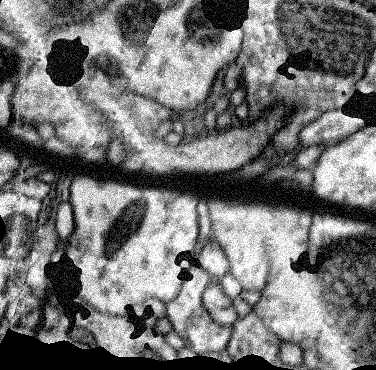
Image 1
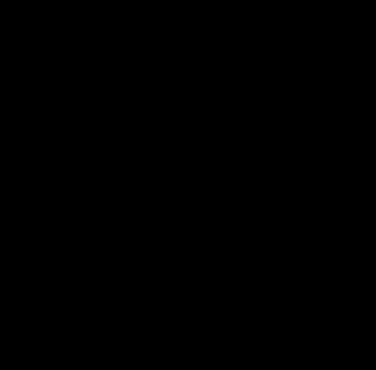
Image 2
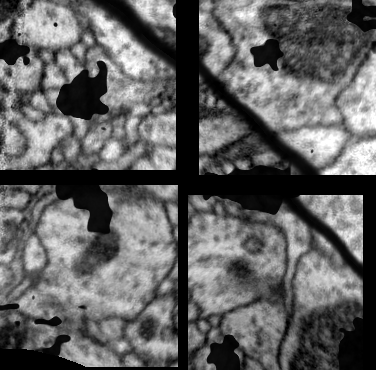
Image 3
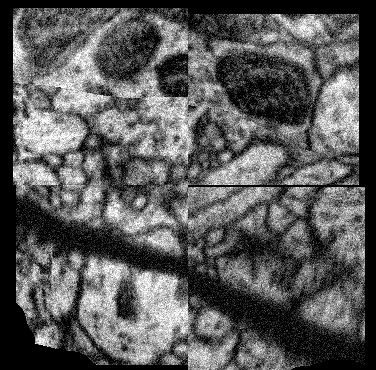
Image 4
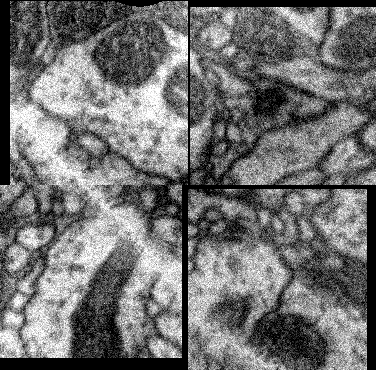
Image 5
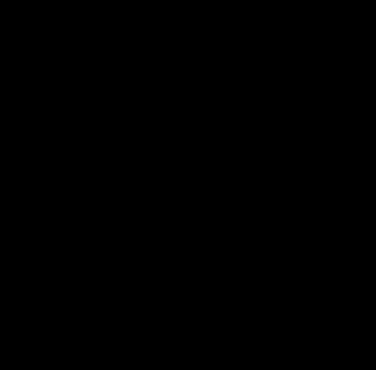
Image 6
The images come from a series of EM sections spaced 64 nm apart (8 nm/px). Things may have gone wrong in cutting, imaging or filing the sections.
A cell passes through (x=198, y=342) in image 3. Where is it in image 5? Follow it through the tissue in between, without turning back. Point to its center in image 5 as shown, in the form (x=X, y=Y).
(x=165, y=353)

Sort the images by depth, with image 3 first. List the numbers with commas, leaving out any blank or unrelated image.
3, 1, 4, 5

